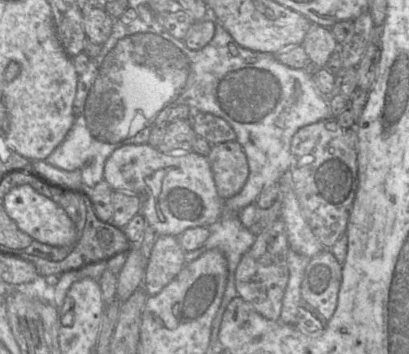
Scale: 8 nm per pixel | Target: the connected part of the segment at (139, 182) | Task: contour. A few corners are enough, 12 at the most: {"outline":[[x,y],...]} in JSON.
{"outline":[[124,145],[107,158],[113,191],[139,198],[158,235],[222,213],[209,160]]}

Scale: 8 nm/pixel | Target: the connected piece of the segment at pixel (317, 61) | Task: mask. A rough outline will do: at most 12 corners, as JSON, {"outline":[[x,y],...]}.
{"outline":[[311,24],[301,46],[323,68],[339,43],[329,28]]}

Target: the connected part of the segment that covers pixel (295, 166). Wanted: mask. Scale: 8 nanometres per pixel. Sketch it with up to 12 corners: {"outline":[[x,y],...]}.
{"outline":[[332,117],[293,136],[289,178],[330,249],[358,188],[358,135]]}

